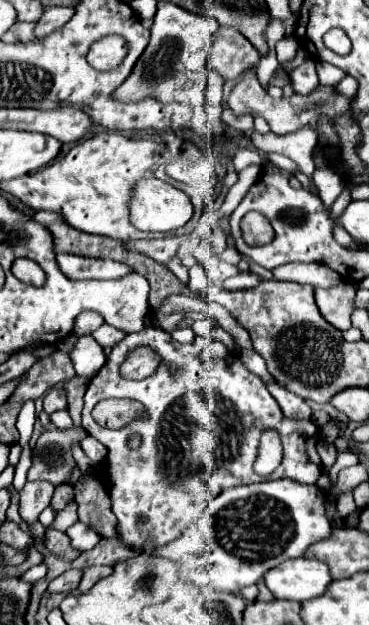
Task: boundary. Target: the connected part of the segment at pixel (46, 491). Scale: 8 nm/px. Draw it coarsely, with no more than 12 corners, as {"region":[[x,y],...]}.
{"region":[[26,482],[20,492],[20,516],[38,522],[52,502],[54,486]]}

